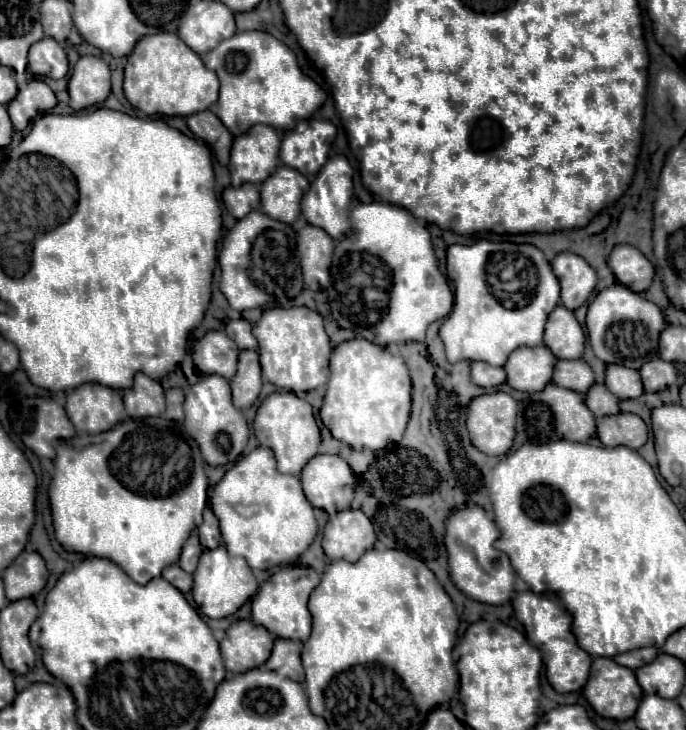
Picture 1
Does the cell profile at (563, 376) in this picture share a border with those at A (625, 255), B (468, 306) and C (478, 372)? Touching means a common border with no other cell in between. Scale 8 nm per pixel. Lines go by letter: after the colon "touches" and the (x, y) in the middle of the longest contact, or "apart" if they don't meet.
A: apart
B: apart
C: apart

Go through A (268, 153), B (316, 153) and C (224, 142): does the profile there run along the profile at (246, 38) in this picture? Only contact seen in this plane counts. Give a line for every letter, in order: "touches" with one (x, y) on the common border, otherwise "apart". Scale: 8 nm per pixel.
A: touches (259, 123)
B: touches (297, 123)
C: touches (222, 122)

